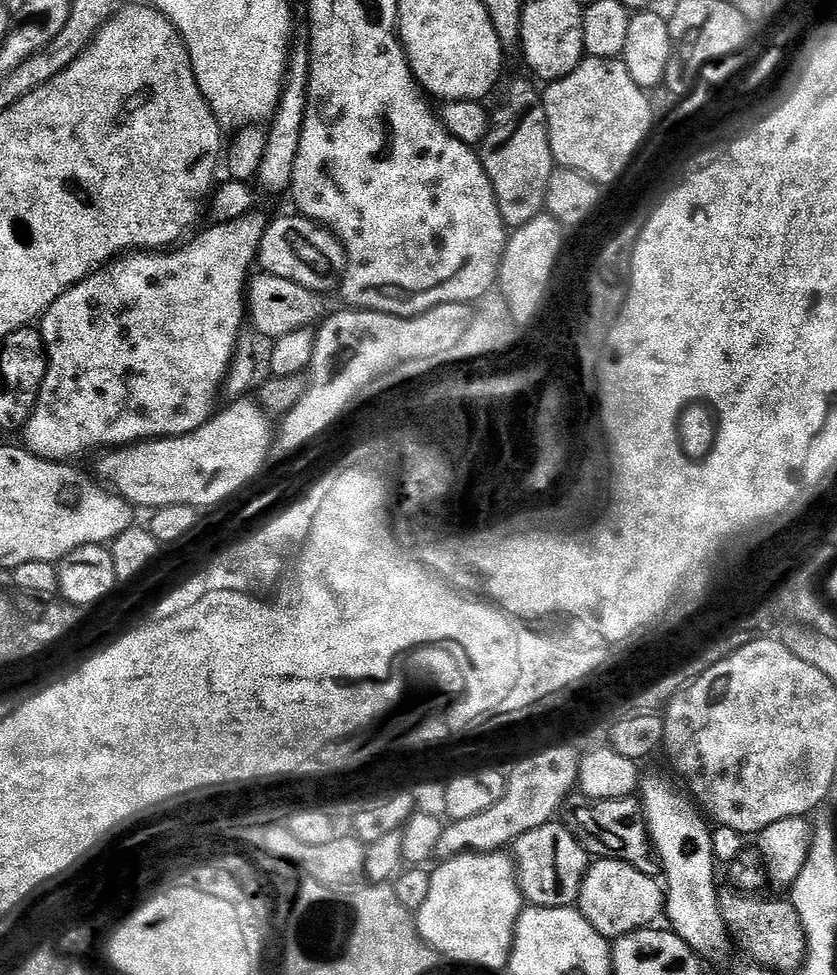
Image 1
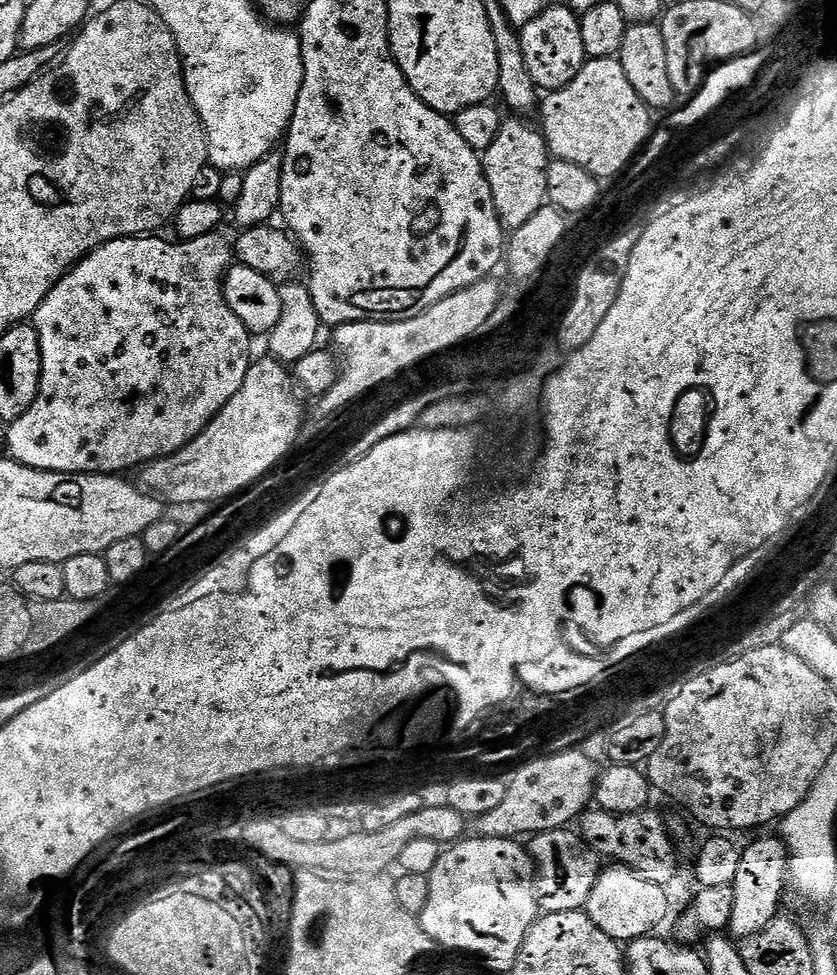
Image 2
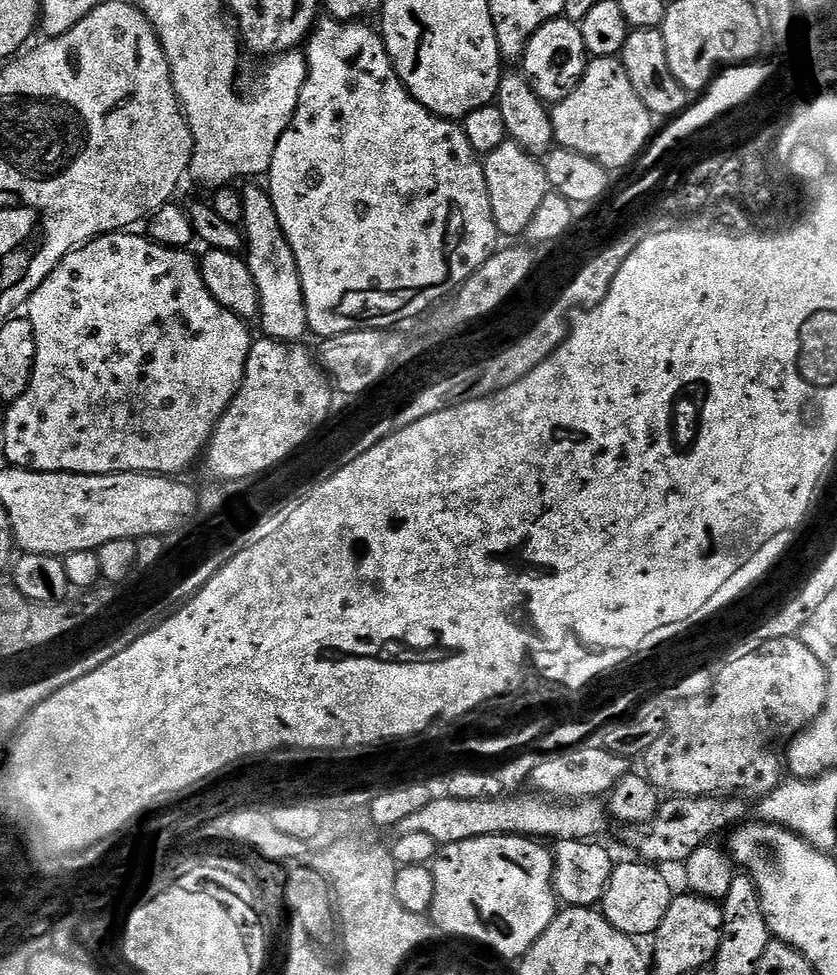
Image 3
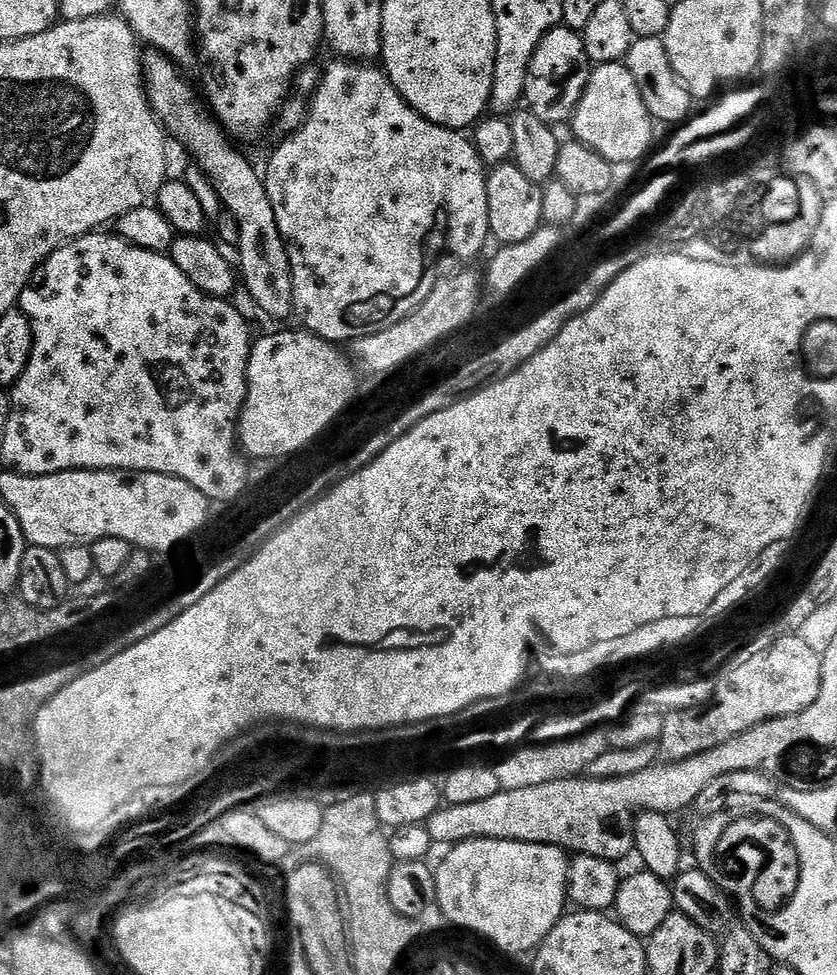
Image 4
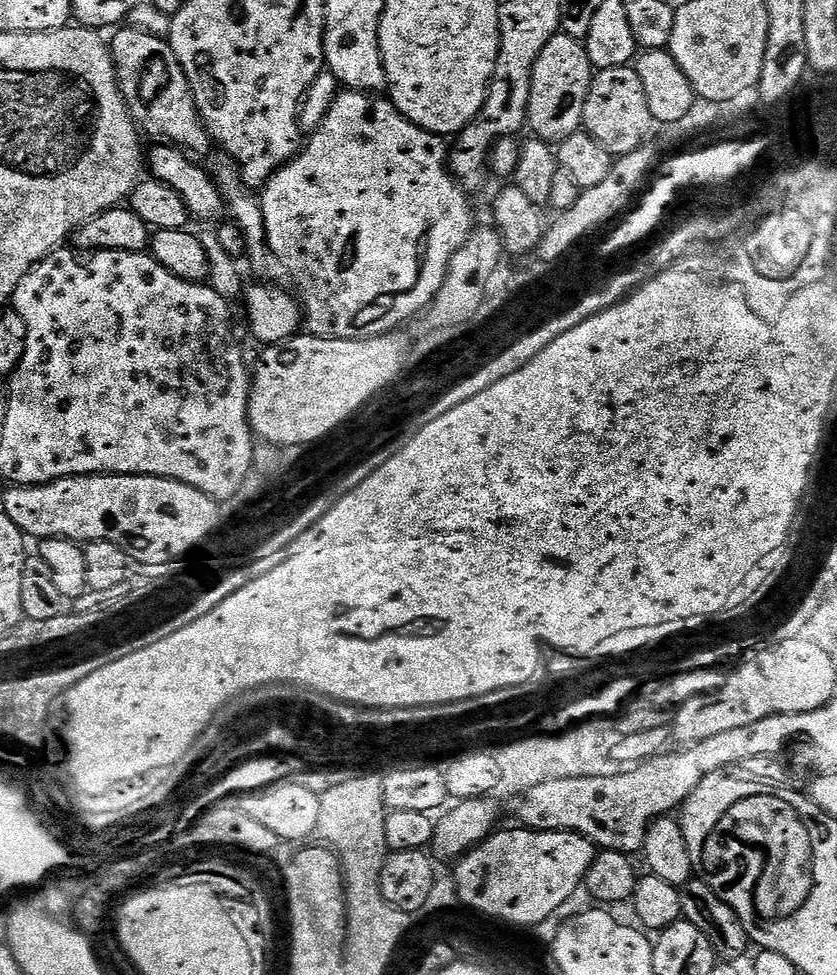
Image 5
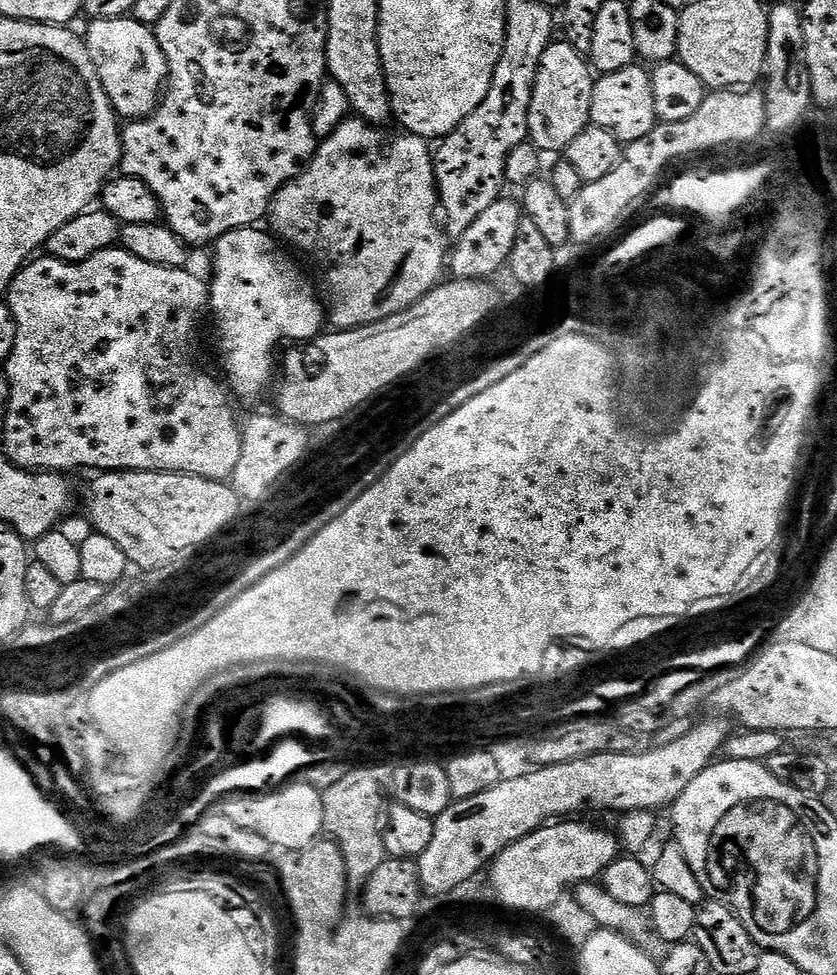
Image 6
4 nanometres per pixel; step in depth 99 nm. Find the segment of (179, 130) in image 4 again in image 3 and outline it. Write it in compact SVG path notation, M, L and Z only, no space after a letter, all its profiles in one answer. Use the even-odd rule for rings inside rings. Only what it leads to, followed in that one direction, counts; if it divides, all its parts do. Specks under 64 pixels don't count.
M244 188L244 219L242 236L246 241L246 259L250 274L254 274L254 284L258 286L260 314L258 325L269 340L300 342L309 335L306 302L302 294L302 278L298 274L298 262L294 258L294 250L290 250L290 242L282 230L282 222L278 222L278 210L274 210L274 202L267 191L260 188Z

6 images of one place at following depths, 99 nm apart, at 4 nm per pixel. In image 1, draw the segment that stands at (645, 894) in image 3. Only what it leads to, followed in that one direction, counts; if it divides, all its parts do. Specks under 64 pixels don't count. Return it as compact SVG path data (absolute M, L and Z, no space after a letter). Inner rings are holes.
M597 859L589 863L578 907L586 922L590 922L598 934L619 938L655 925L661 919L665 911L665 889L657 877L642 874L642 870L634 870L634 866L626 862Z

